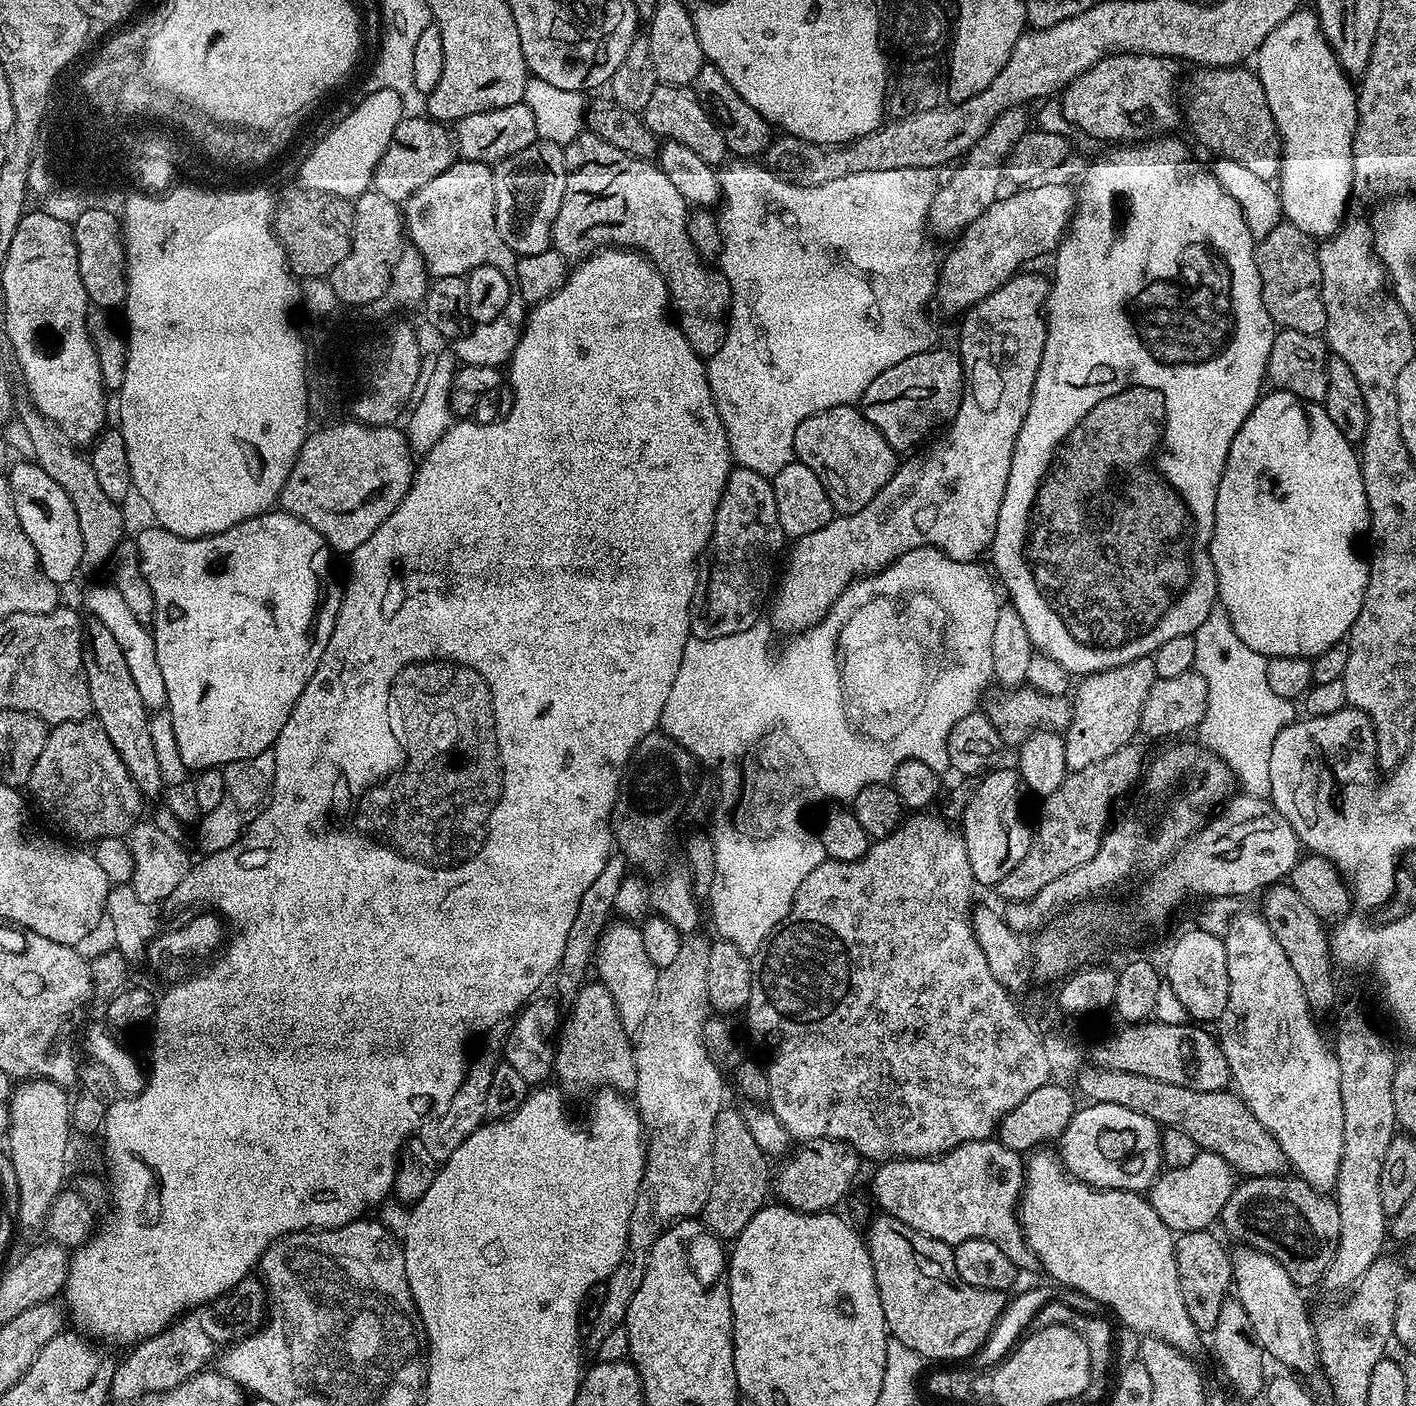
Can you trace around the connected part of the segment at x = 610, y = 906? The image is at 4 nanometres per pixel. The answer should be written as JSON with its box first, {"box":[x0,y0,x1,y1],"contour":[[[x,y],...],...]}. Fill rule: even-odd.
{"box":[554,854,629,1001],"contour":[[[613,854],[608,857],[606,866],[602,866],[602,874],[598,874],[598,879],[587,888],[586,894],[582,894],[582,903],[578,906],[578,914],[574,914],[574,923],[570,926],[570,938],[566,938],[566,950],[562,950],[562,962],[554,976],[556,988],[560,991],[561,997],[559,996],[559,999],[561,1001],[575,1000],[576,995],[589,979],[590,969],[596,959],[597,943],[600,935],[604,933],[605,928],[613,919],[618,890],[629,872],[628,861],[619,854]]]}

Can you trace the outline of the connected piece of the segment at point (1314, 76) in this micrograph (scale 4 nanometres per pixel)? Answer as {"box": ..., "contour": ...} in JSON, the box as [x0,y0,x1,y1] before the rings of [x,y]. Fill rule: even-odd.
{"box":[1254,10,1358,238],"contour":[[[1297,10],[1290,14],[1290,18],[1286,18],[1286,22],[1282,22],[1270,33],[1262,42],[1259,52],[1254,57],[1254,71],[1260,77],[1262,82],[1262,90],[1266,90],[1266,102],[1270,102],[1270,114],[1274,114],[1274,122],[1276,129],[1280,135],[1280,147],[1282,155],[1280,158],[1280,175],[1278,177],[1278,195],[1280,204],[1283,208],[1283,215],[1286,217],[1287,223],[1298,226],[1298,230],[1302,230],[1307,236],[1313,238],[1327,238],[1333,236],[1340,227],[1342,227],[1342,217],[1344,211],[1348,208],[1348,195],[1353,195],[1352,187],[1352,136],[1356,132],[1356,102],[1358,92],[1355,87],[1348,85],[1349,77],[1345,75],[1340,67],[1340,61],[1332,52],[1332,47],[1328,44],[1328,39],[1324,36],[1324,31],[1320,28],[1320,18],[1315,11]]]}

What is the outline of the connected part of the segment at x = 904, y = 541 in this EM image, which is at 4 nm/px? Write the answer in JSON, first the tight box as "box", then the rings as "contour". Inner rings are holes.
{"box":[770,274,1050,634],"contour":[[[1017,274],[1011,280],[1006,281],[1001,288],[994,290],[994,294],[990,294],[986,298],[982,298],[982,302],[978,302],[973,308],[969,308],[963,313],[960,324],[960,348],[958,347],[958,355],[961,364],[964,365],[966,373],[966,391],[963,398],[960,399],[960,409],[956,412],[956,417],[947,425],[945,434],[941,440],[933,439],[923,450],[917,451],[917,456],[909,455],[908,461],[901,463],[895,474],[890,478],[890,482],[886,482],[886,486],[882,486],[882,490],[878,490],[878,494],[874,494],[874,498],[870,502],[866,502],[866,506],[862,506],[862,510],[858,510],[853,516],[837,515],[826,526],[822,526],[822,530],[814,530],[814,534],[806,534],[803,538],[795,541],[791,545],[790,551],[787,553],[788,565],[783,568],[778,576],[778,587],[774,592],[774,599],[770,604],[770,612],[772,608],[772,616],[770,615],[770,623],[777,633],[788,632],[787,634],[797,634],[811,628],[812,625],[819,622],[824,617],[824,613],[835,604],[835,600],[841,596],[848,585],[853,580],[869,575],[873,572],[879,572],[882,568],[887,568],[901,556],[910,550],[918,550],[919,548],[938,548],[941,549],[946,556],[951,556],[958,560],[966,560],[969,562],[979,561],[980,555],[987,553],[992,547],[992,539],[996,533],[998,526],[998,514],[1002,510],[1002,498],[1006,494],[1006,482],[1010,478],[1010,462],[1014,454],[1014,446],[1018,438],[1018,430],[1022,430],[1022,422],[1026,418],[1026,414],[1030,410],[1030,398],[1034,390],[1034,382],[1038,374],[1038,366],[1042,362],[1042,354],[1044,353],[1044,343],[1046,342],[1045,308],[1048,303],[1048,294],[1050,284],[1047,279],[1044,280],[1040,276],[1024,276],[1025,274]]]}

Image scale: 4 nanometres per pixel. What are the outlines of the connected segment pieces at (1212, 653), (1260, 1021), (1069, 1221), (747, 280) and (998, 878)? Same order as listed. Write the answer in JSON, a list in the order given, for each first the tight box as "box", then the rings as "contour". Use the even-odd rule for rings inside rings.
[{"box":[1194,606,1298,797],"contour":[[[1219,606],[1206,614],[1206,622],[1194,633],[1195,671],[1206,678],[1208,709],[1198,729],[1199,743],[1214,753],[1231,770],[1237,785],[1247,795],[1271,797],[1270,750],[1274,738],[1297,719],[1298,708],[1286,698],[1278,698],[1266,679],[1269,657],[1258,654],[1234,634],[1230,614]]]},{"box":[1218,910,1344,1193],"contour":[[[1244,910],[1239,915],[1233,916],[1231,920],[1227,921],[1227,927],[1222,932],[1222,939],[1224,941],[1224,953],[1226,954],[1226,966],[1228,967],[1228,1004],[1224,1007],[1224,1012],[1218,1021],[1218,1027],[1220,1027],[1218,1039],[1222,1050],[1226,1054],[1226,1062],[1232,1071],[1231,1083],[1234,1085],[1240,1099],[1248,1105],[1248,1109],[1254,1114],[1254,1118],[1258,1118],[1258,1122],[1262,1122],[1264,1129],[1278,1142],[1278,1146],[1284,1152],[1285,1161],[1291,1167],[1292,1164],[1296,1167],[1295,1175],[1307,1182],[1312,1188],[1315,1188],[1316,1191],[1327,1193],[1336,1187],[1338,1166],[1342,1158],[1342,1146],[1344,1145],[1344,1139],[1342,1138],[1342,1090],[1340,1089],[1336,1053],[1330,1047],[1329,1041],[1328,1044],[1324,1041],[1319,1026],[1312,1021],[1314,1012],[1313,1009],[1308,1007],[1308,999],[1304,993],[1302,982],[1298,978],[1298,974],[1294,974],[1294,966],[1290,966],[1290,958],[1286,958],[1286,950],[1282,950],[1282,946],[1278,946],[1278,941],[1274,939],[1274,934],[1270,934],[1270,926],[1266,926],[1263,915],[1256,914],[1254,916],[1249,910]]]},{"box":[1018,1150,1202,1354],"contour":[[[1036,1150],[1027,1157],[1026,1167],[1024,1169],[1024,1190],[1020,1193],[1020,1202],[1018,1205],[1018,1215],[1020,1217],[1020,1229],[1024,1232],[1024,1237],[1028,1243],[1028,1249],[1036,1256],[1037,1265],[1045,1268],[1054,1279],[1057,1285],[1065,1288],[1072,1288],[1074,1291],[1080,1291],[1082,1294],[1094,1298],[1105,1309],[1109,1308],[1122,1323],[1134,1331],[1140,1332],[1144,1336],[1157,1336],[1159,1340],[1170,1342],[1179,1352],[1185,1354],[1196,1354],[1200,1348],[1200,1339],[1202,1333],[1200,1329],[1194,1326],[1186,1306],[1182,1302],[1182,1286],[1178,1278],[1178,1262],[1176,1261],[1176,1242],[1174,1234],[1158,1218],[1158,1214],[1148,1203],[1143,1195],[1134,1192],[1120,1192],[1117,1188],[1090,1188],[1077,1180],[1075,1176],[1068,1173],[1068,1169],[1060,1162],[1059,1155],[1055,1151],[1044,1152],[1048,1150]]]},{"box":[706,162,942,478],"contour":[[[728,162],[719,169],[718,175],[720,178],[720,199],[722,207],[718,212],[720,221],[720,233],[722,234],[722,250],[718,257],[719,271],[723,272],[725,278],[730,282],[730,290],[732,291],[732,307],[728,314],[728,333],[726,334],[726,342],[722,342],[722,350],[718,350],[718,354],[707,357],[706,367],[708,369],[708,381],[710,382],[710,390],[712,397],[716,403],[718,414],[722,418],[722,426],[728,435],[728,445],[732,451],[733,461],[739,467],[749,468],[758,474],[769,478],[776,476],[778,470],[782,470],[782,466],[793,463],[794,453],[794,434],[796,428],[808,416],[812,416],[815,412],[825,412],[831,408],[851,405],[853,402],[859,401],[864,395],[866,386],[870,386],[870,382],[874,378],[878,378],[878,374],[882,374],[886,370],[890,370],[890,366],[898,366],[898,362],[902,362],[906,358],[910,358],[914,354],[922,354],[929,351],[933,347],[936,332],[932,329],[932,320],[924,311],[928,308],[928,303],[933,303],[936,295],[936,282],[940,279],[940,266],[942,263],[941,257],[936,257],[936,248],[932,244],[928,244],[929,233],[928,228],[928,211],[930,204],[938,187],[937,173],[931,168],[907,168],[906,170],[864,170],[862,174],[846,174],[846,178],[837,178],[834,182],[826,182],[822,186],[810,186],[809,188],[799,188],[797,184],[791,184],[789,180],[782,180],[771,168],[760,162]]]},{"box":[962,767,1034,886],"contour":[[[1015,767],[999,768],[989,771],[979,781],[962,819],[966,850],[970,854],[970,870],[980,886],[998,886],[1026,857],[1034,835],[1033,825],[1028,825],[1028,816],[1024,813],[1026,789],[1019,771]]]}]

